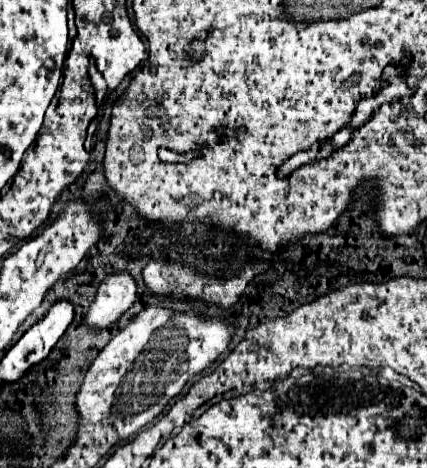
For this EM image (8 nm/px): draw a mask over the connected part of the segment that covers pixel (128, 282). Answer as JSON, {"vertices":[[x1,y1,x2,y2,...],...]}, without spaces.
{"vertices":[[123,270,117,274,109,274,97,292,95,302,87,312,87,322,93,328,107,328,115,324,125,310,133,306,137,300,137,284,131,272]]}

